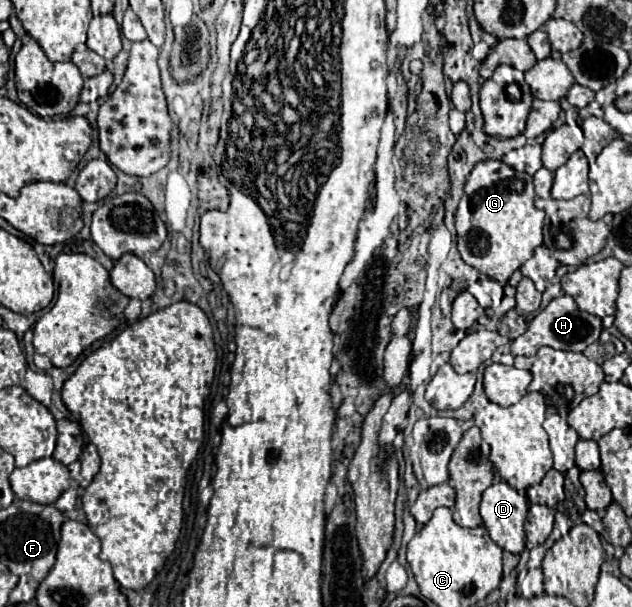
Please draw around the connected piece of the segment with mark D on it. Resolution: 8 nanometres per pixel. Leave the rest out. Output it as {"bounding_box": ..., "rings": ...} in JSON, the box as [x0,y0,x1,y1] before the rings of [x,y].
{"bounding_box":[481,481,529,555],"rings":[[[499,481],[485,489],[481,517],[491,539],[505,551],[519,555],[525,549],[523,523],[529,505],[509,483]]]}

